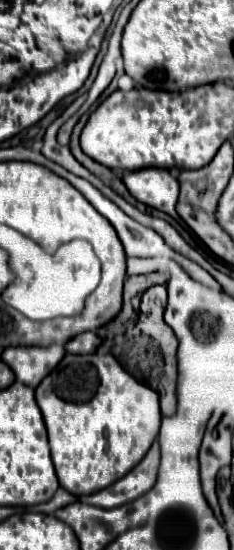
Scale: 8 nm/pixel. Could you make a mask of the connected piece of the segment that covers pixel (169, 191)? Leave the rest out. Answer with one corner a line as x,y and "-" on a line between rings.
150,167
132,171
124,175
124,183
140,203
164,211
166,215
180,221
176,213
176,201
180,189
178,181
170,175
168,169

